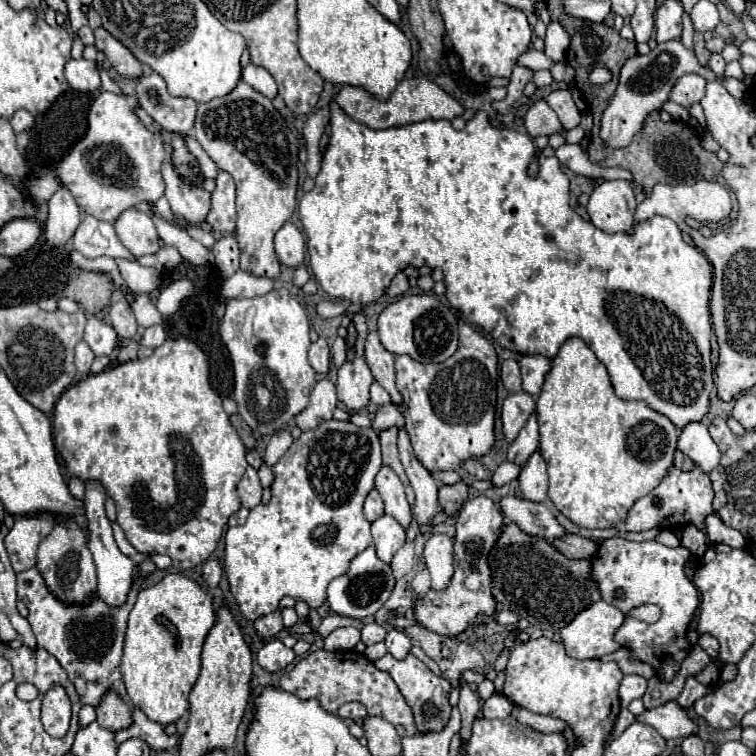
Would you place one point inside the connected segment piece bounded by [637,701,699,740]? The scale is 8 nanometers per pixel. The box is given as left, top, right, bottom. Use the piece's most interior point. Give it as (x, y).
(668, 717)

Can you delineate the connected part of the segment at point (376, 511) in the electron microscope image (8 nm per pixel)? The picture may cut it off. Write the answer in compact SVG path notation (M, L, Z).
M375 489L369 491L369 495L365 499L365 509L363 511L365 511L365 517L369 521L375 521L377 517L383 515L383 501L381 501L381 497L379 497L379 493Z

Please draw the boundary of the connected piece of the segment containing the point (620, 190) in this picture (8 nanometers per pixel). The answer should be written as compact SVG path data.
M603 181L599 183L587 203L589 219L605 233L631 231L635 195L627 181Z

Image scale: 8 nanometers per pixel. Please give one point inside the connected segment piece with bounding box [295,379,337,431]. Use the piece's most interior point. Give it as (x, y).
(323, 400)

